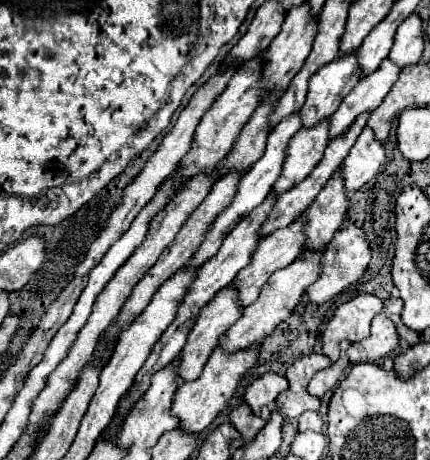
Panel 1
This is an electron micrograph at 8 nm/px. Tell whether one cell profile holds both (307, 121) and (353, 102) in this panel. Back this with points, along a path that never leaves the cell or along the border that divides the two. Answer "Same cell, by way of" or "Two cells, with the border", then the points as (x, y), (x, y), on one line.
Two cells, with the border (329, 120), (329, 118), (338, 110), (338, 107), (340, 106), (340, 103), (344, 100), (344, 97), (348, 93), (351, 93), (351, 90), (362, 79)

